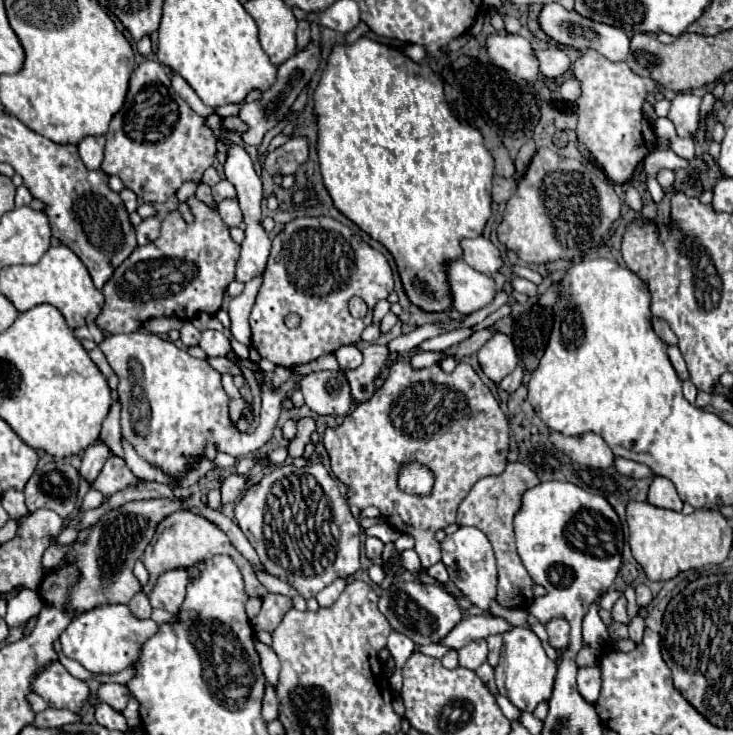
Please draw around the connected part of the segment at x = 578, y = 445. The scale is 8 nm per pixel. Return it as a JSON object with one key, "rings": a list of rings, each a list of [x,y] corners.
{"rings":[[[550,433],[550,441],[556,449],[564,451],[568,457],[580,465],[594,469],[608,469],[614,465],[614,453],[606,441],[596,433],[584,433],[578,437],[566,437],[562,433]]]}

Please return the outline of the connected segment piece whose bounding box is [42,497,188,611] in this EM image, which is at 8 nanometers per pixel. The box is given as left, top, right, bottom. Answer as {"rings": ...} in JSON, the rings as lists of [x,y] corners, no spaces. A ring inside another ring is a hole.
{"rings":[[[188,497],[178,499],[150,499],[150,501],[130,501],[114,511],[108,511],[96,525],[92,525],[90,537],[84,543],[72,543],[66,547],[58,547],[56,541],[48,547],[42,557],[44,569],[56,569],[66,561],[76,561],[82,571],[82,579],[70,589],[70,603],[78,611],[88,611],[106,603],[128,603],[138,591],[140,583],[132,575],[132,567],[136,559],[150,545],[158,523],[184,509]]]}

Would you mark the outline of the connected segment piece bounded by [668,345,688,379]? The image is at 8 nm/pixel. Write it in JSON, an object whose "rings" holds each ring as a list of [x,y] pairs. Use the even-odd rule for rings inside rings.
{"rings":[[[670,345],[670,347],[668,347],[668,357],[670,357],[672,367],[676,369],[678,377],[680,377],[680,379],[688,379],[688,369],[686,369],[686,363],[684,363],[682,353],[680,353],[680,349],[678,349],[676,345]]]}

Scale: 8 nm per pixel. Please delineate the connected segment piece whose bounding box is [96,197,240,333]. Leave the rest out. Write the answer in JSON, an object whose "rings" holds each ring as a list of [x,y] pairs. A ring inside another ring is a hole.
{"rings":[[[196,197],[188,199],[188,205],[196,217],[194,223],[184,223],[182,215],[178,211],[172,211],[162,221],[160,237],[144,247],[136,247],[132,255],[114,271],[110,281],[104,285],[102,293],[106,297],[106,303],[96,319],[96,325],[104,333],[132,333],[140,329],[142,323],[148,321],[150,317],[176,317],[188,321],[194,319],[198,313],[214,315],[220,309],[224,291],[228,283],[234,281],[234,267],[240,257],[240,245],[232,241],[220,213],[206,207]]]}

